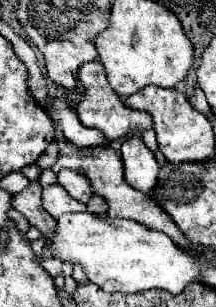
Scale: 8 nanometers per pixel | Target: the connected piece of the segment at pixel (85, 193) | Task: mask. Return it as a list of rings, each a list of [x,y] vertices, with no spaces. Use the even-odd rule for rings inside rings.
[[[63,169],[57,173],[59,177],[59,185],[71,195],[75,197],[77,201],[81,203],[87,203],[91,197],[93,197],[93,191],[91,191],[91,183],[85,175],[77,173],[77,171],[69,171],[69,169]]]

